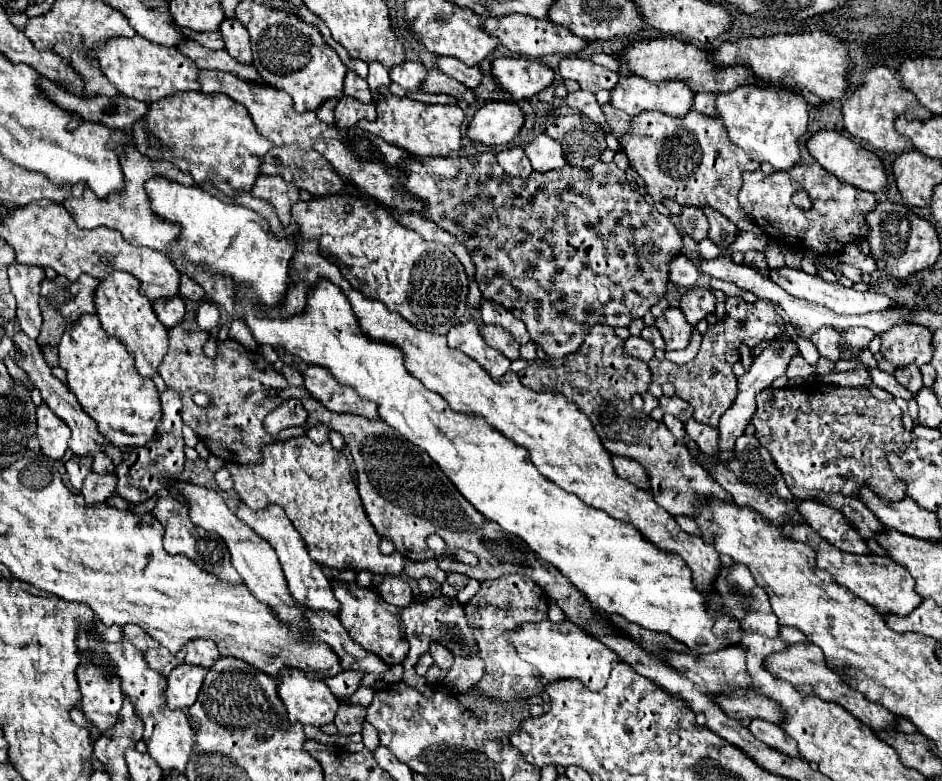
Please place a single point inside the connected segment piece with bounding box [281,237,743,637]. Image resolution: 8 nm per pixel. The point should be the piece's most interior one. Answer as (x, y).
(563, 445)

